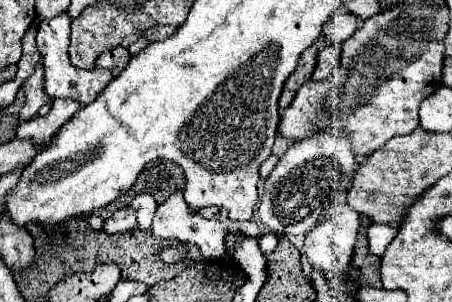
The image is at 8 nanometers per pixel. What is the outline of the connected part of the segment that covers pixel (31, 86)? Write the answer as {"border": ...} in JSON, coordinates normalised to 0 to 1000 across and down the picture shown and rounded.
{"border":[[[84,209],[80,235],[53,268],[49,295],[58,308],[58,341],[44,361],[40,394],[44,401],[62,401],[62,394],[84,381],[84,368],[88,368],[88,354],[97,341],[111,334],[111,321],[102,321],[102,308],[97,308],[97,222],[93,222],[93,209]]]}

